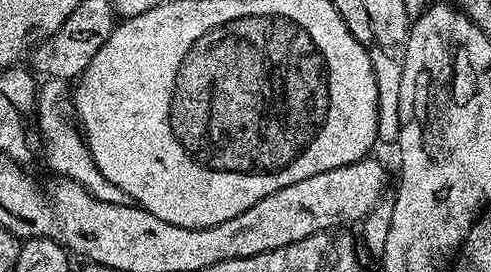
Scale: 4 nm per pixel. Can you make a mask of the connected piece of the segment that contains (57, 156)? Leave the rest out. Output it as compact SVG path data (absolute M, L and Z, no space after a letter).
M47 80L42 83L38 91L37 111L39 110L39 134L43 137L43 154L47 157L47 166L56 170L59 178L71 178L81 183L97 200L105 200L109 204L127 202L128 197L117 184L105 180L99 174L97 164L87 147L87 140L83 137L80 127L73 121L72 115L63 105L69 102L69 86L63 80Z

